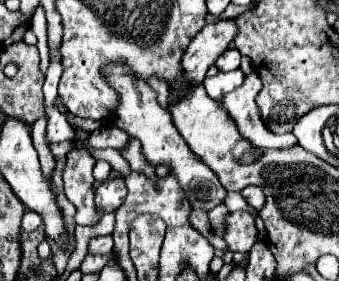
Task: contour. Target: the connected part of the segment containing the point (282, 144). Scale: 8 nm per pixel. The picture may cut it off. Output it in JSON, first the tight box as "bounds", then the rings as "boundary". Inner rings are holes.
{"bounds":[219,71,297,149],"boundary":[[[253,71],[251,75],[245,77],[241,87],[223,95],[223,99],[219,99],[219,105],[233,119],[233,123],[239,129],[239,135],[245,141],[249,141],[253,147],[263,147],[263,149],[295,147],[297,145],[295,135],[291,133],[275,135],[267,131],[267,127],[263,127],[263,121],[259,119],[259,109],[255,103],[255,97],[259,95],[261,87],[263,87],[261,77]]]}

